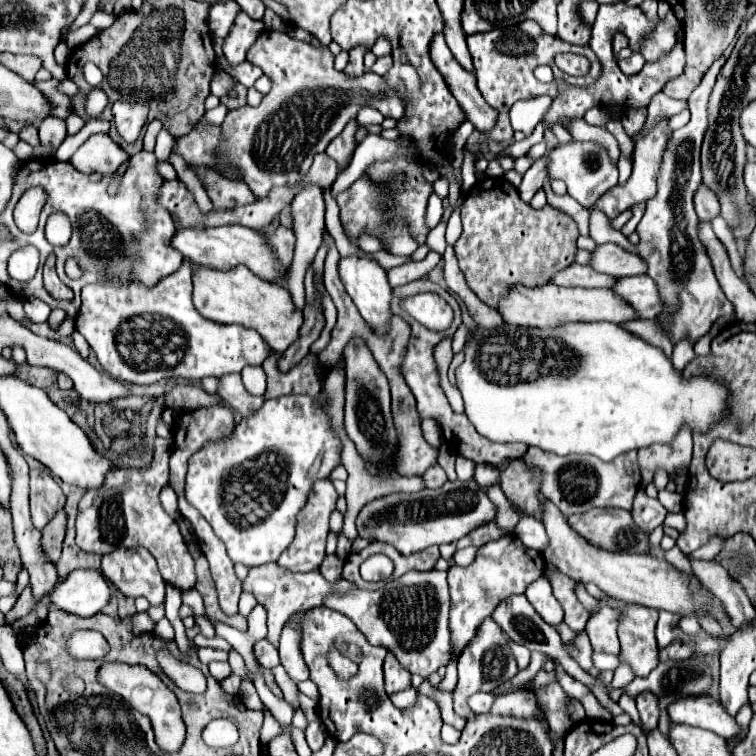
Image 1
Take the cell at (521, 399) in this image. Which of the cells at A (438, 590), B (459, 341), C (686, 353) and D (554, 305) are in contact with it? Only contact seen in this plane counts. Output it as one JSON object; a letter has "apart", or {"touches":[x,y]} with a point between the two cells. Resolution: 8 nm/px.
{"A":"apart","B":{"touches":[465,343]},"C":{"touches":[673,367]},"D":{"touches":[560,324]}}

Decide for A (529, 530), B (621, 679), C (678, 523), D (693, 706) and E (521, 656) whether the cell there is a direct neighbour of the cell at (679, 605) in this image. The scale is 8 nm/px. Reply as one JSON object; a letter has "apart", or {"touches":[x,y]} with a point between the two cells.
{"A":{"touches":[546,534]},"B":"apart","C":"apart","D":"apart","E":"apart"}

